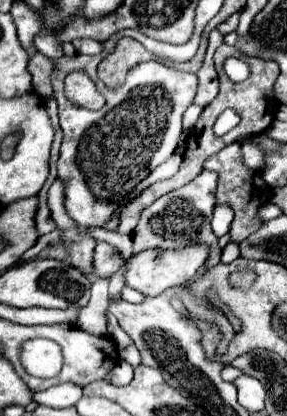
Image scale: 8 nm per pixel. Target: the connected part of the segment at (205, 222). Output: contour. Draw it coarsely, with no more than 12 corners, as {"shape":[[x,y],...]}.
{"shape":[[203,171],[143,209],[133,253],[207,243],[217,173]]}

